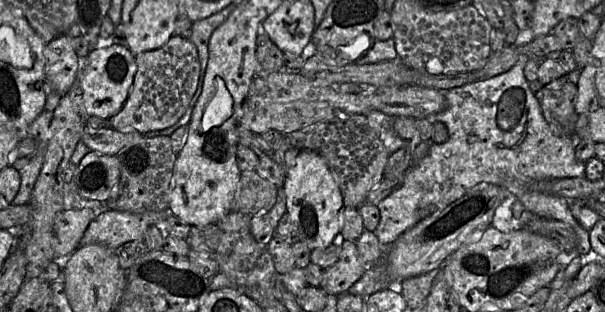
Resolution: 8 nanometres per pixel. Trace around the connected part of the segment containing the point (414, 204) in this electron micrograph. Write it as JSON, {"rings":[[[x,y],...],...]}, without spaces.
{"rings":[[[520,54],[516,64],[505,73],[442,91],[447,102],[446,108],[426,118],[443,122],[448,128],[449,138],[441,144],[432,142],[427,155],[405,175],[401,185],[377,205],[380,221],[374,232],[382,245],[392,245],[415,224],[435,211],[442,210],[480,183],[499,185],[516,198],[521,198],[534,194],[551,195],[534,189],[537,182],[585,176],[586,165],[575,156],[575,136],[554,133],[542,114],[540,100],[529,88],[524,76],[528,60],[527,55]]]}

